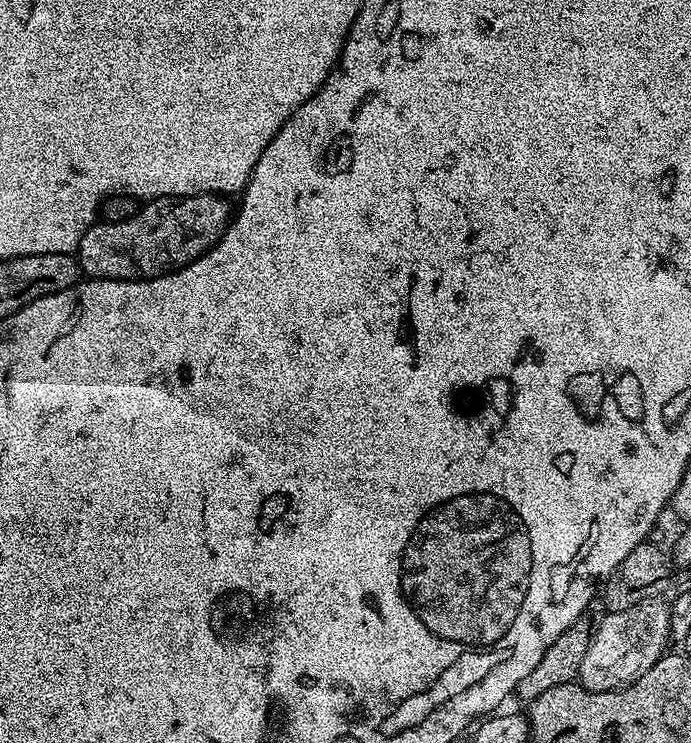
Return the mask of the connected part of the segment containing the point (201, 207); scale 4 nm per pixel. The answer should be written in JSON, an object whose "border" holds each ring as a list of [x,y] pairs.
{"border":[[[204,192],[200,196],[161,196],[158,200],[149,200],[141,207],[136,216],[130,217],[126,221],[114,222],[113,224],[97,222],[93,224],[90,230],[82,238],[78,249],[78,259],[80,261],[80,270],[85,277],[94,280],[152,280],[155,276],[165,276],[167,272],[175,272],[177,268],[185,268],[190,262],[194,262],[202,253],[208,251],[212,245],[220,240],[220,236],[227,228],[230,219],[230,208],[223,195]]]}

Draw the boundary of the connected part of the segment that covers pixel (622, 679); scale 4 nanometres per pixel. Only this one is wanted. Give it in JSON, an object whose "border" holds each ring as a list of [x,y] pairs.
{"border":[[[645,602],[635,604],[626,610],[608,612],[605,620],[595,625],[592,633],[592,641],[586,650],[586,658],[582,658],[582,666],[578,677],[579,683],[583,684],[590,692],[614,692],[618,688],[624,688],[633,684],[654,662],[658,662],[665,655],[667,644],[670,644],[672,631],[672,617],[669,609],[660,605],[660,602]]]}

